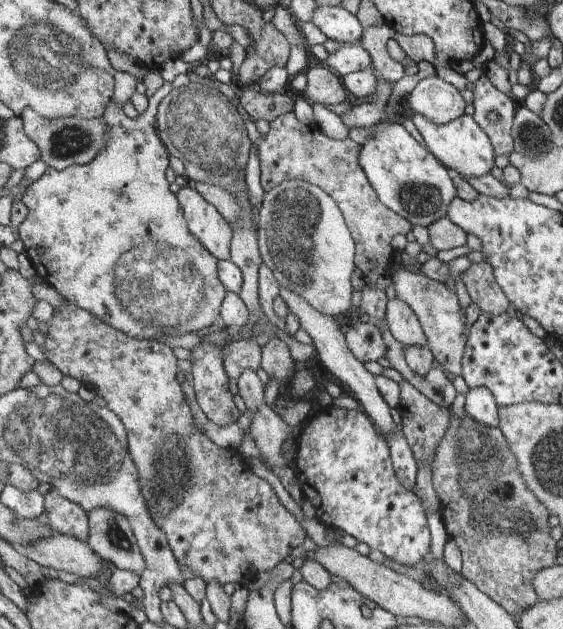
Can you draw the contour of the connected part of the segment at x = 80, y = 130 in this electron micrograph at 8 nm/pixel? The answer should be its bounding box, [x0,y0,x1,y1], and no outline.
[20,108,109,171]

